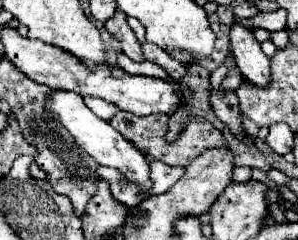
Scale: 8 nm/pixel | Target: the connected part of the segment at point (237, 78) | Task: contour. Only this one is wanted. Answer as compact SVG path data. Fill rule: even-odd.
M234 61L233 66L230 68L226 78L222 82L221 87L226 91L236 90L241 83L241 79L242 74Z

